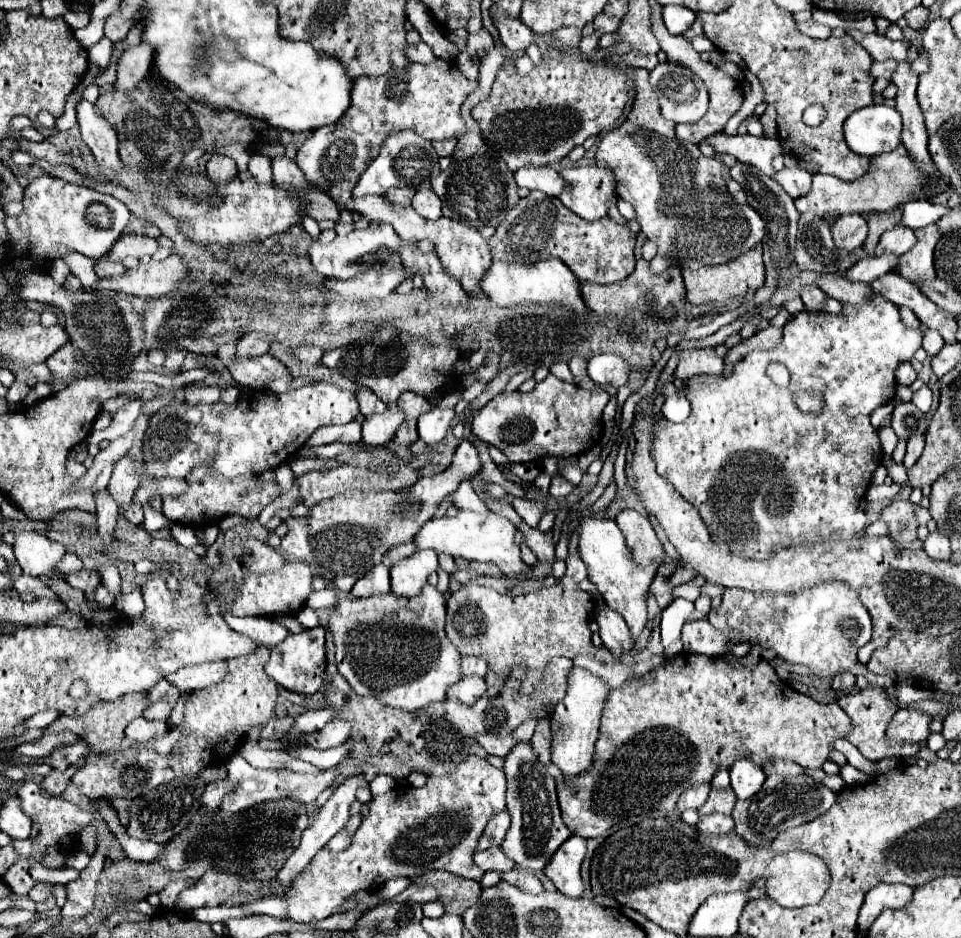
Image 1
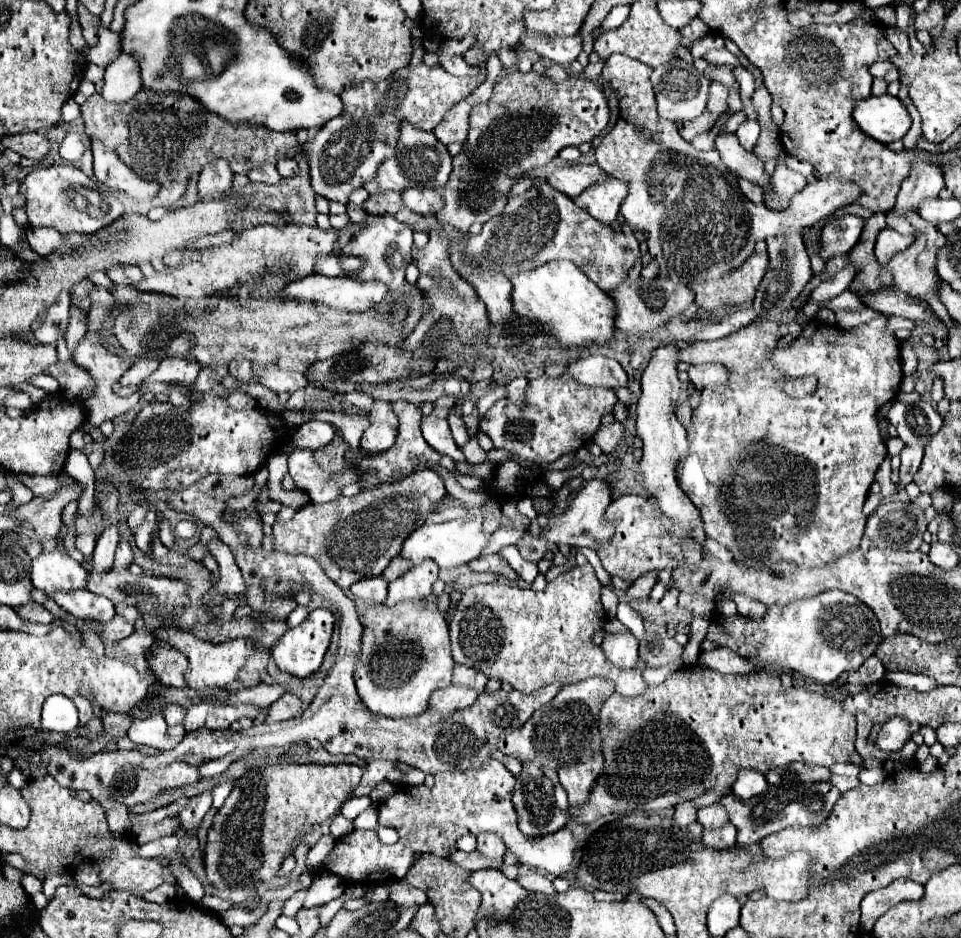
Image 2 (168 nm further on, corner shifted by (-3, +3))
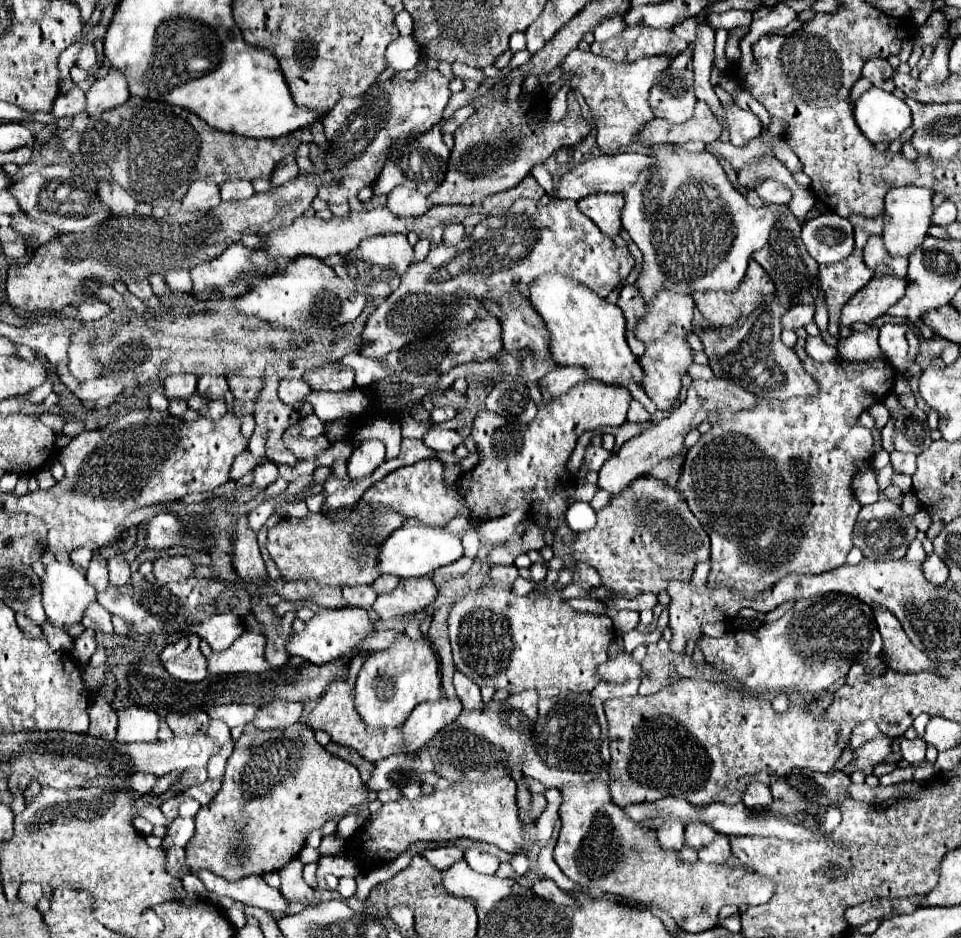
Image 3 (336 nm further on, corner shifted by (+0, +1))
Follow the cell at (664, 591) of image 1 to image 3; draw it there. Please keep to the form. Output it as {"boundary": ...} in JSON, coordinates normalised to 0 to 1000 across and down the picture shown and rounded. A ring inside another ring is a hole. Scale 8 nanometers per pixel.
{"boundary":[[[602,601],[602,603],[600,603],[600,610],[605,612],[605,616],[607,616],[609,623],[613,623],[613,625],[617,625],[617,627],[625,625],[625,614],[623,614],[623,610],[621,610],[619,606],[615,606],[615,603],[611,603],[611,601]]]}

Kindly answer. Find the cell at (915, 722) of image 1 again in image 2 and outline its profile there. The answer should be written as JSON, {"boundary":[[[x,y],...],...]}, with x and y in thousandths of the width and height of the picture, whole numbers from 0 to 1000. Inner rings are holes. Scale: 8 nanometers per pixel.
{"boundary":[[[930,763],[916,776],[909,795],[914,800],[920,800],[920,802],[934,802],[945,789],[947,789],[945,770],[934,765],[934,763]]]}

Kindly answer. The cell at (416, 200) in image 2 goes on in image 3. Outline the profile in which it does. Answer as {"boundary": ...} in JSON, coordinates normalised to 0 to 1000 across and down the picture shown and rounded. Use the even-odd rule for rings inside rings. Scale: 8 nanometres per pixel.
{"boundary":[[[421,198],[411,200],[403,211],[403,222],[413,230],[438,230],[451,220],[444,209]]]}

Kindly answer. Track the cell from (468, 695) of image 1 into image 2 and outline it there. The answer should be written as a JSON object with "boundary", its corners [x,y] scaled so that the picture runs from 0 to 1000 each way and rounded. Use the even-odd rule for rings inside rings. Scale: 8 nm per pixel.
{"boundary":[[[464,731],[460,736],[454,736],[450,742],[447,742],[447,757],[452,759],[460,759],[460,761],[468,761],[468,759],[475,759],[475,757],[481,757],[481,755],[487,755],[493,751],[495,746],[495,736],[487,733],[487,731]]]}

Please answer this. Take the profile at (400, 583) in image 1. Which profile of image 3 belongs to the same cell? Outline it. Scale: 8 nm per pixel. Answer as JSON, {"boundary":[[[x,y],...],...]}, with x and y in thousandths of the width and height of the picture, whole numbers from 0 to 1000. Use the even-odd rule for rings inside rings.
{"boundary":[[[424,616],[411,629],[403,633],[394,633],[388,644],[388,650],[396,661],[407,659],[424,659],[436,650],[440,650],[455,635],[455,627],[448,616]]]}

